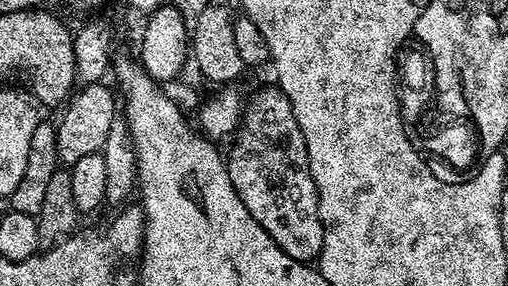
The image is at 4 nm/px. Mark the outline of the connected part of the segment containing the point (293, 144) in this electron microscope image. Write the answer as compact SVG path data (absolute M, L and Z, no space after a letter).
M278 87L263 89L255 93L246 102L239 127L233 134L235 146L231 149L231 157L226 158L229 179L241 195L241 203L249 207L249 215L265 227L265 231L289 255L298 261L308 263L318 258L323 246L323 224L319 214L317 187L313 183L313 175L309 171L309 155L305 151L305 135L301 135L301 127L297 123L297 115L293 115L293 107L289 99Z

